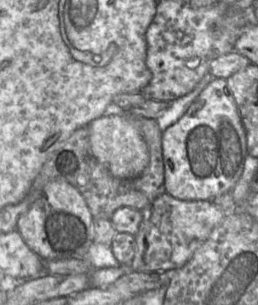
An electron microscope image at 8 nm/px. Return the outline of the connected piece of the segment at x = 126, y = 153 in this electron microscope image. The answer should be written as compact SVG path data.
M109 111L89 125L89 143L94 158L114 177L132 179L142 174L149 163L149 149L136 126L122 111Z

